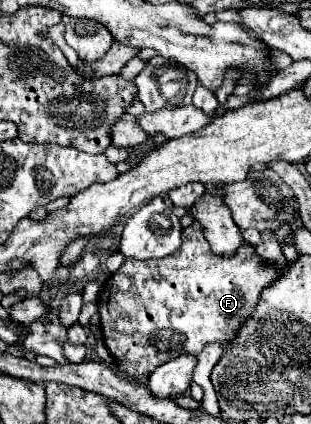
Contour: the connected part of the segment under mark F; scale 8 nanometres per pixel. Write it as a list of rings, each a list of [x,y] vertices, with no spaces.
[[[199,222],[183,228],[181,238],[182,245],[175,256],[159,260],[126,258],[125,264],[103,284],[103,290],[99,294],[97,304],[105,304],[99,310],[105,346],[111,356],[115,356],[119,370],[131,378],[143,378],[147,372],[151,372],[151,368],[157,368],[159,364],[175,360],[181,354],[199,354],[205,346],[215,342],[223,348],[231,348],[241,326],[255,314],[261,292],[271,286],[283,272],[277,264],[267,264],[261,260],[251,244],[239,246],[237,252],[229,256],[211,254]]]

